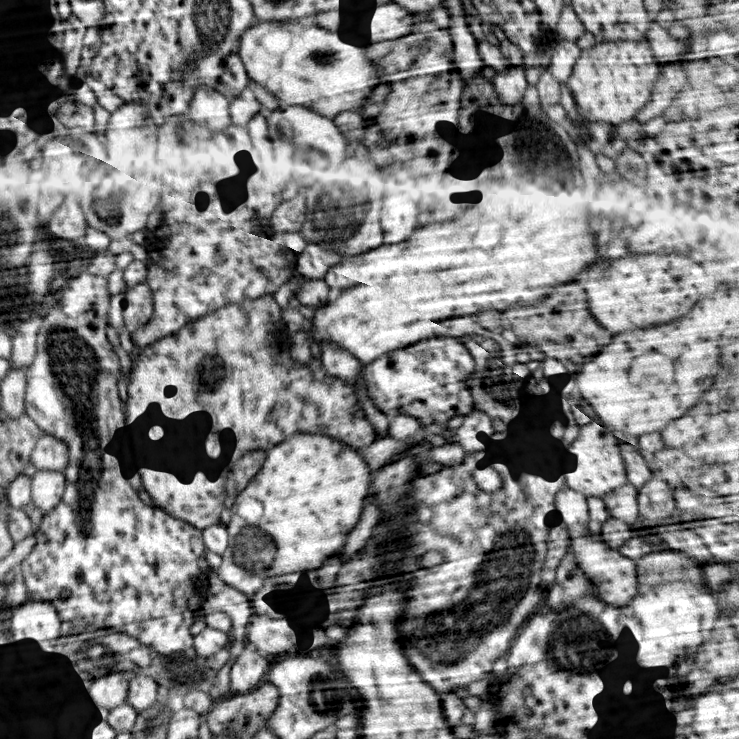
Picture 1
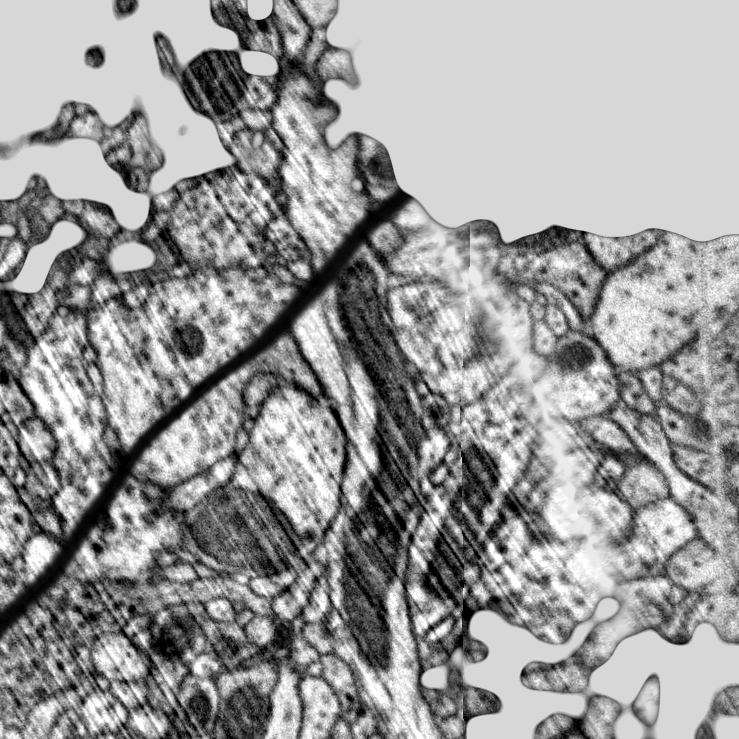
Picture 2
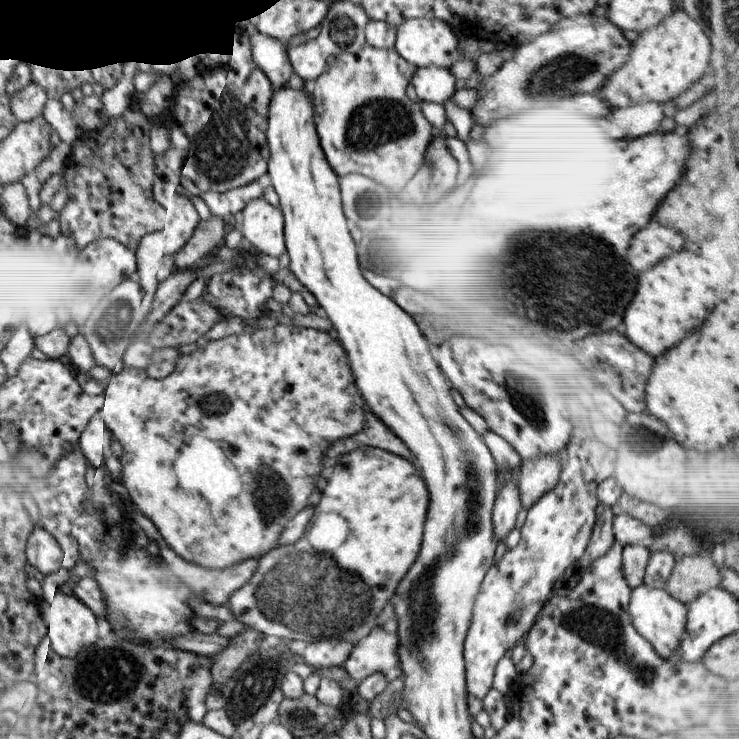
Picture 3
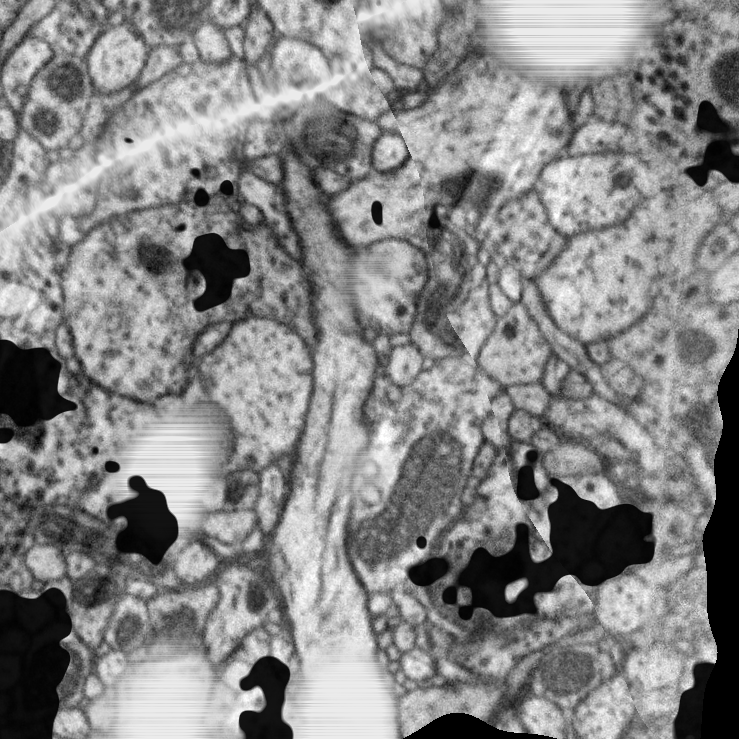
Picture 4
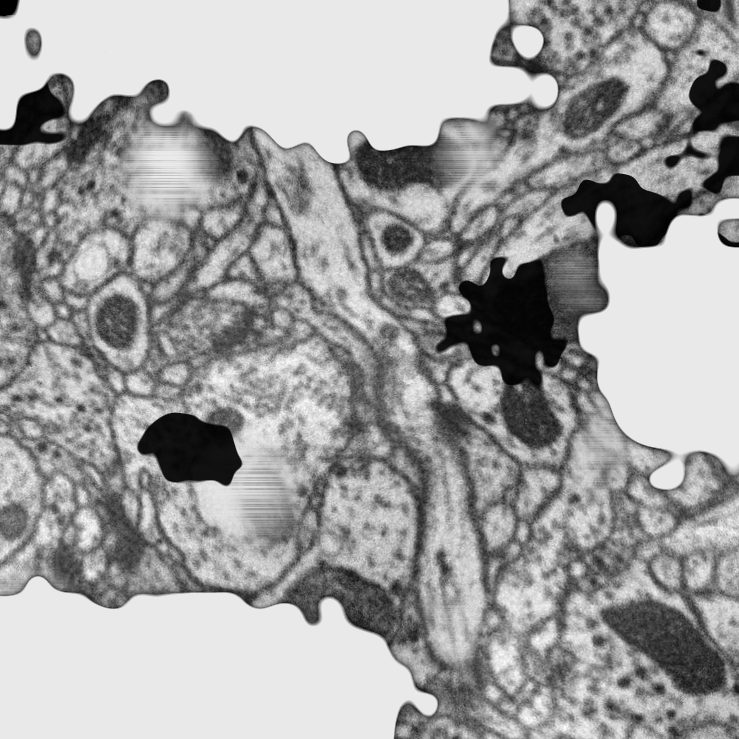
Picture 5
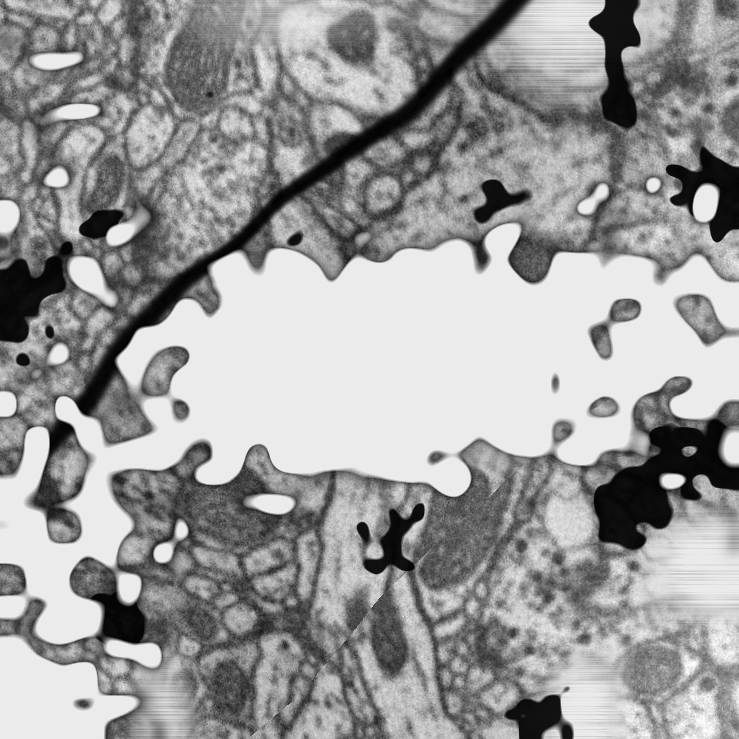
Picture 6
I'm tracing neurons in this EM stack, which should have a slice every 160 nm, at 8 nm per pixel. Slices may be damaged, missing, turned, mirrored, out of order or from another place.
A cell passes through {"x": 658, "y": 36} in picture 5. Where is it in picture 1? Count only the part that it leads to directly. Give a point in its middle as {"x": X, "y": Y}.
{"x": 606, "y": 3}

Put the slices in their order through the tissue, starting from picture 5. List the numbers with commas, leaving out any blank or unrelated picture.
5, 3, 2, 6, 4, 1

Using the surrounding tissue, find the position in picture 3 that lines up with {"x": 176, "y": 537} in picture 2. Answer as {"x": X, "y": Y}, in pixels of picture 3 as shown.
{"x": 237, "y": 607}

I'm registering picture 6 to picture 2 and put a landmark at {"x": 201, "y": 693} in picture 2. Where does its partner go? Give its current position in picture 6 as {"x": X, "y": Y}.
{"x": 190, "y": 677}

